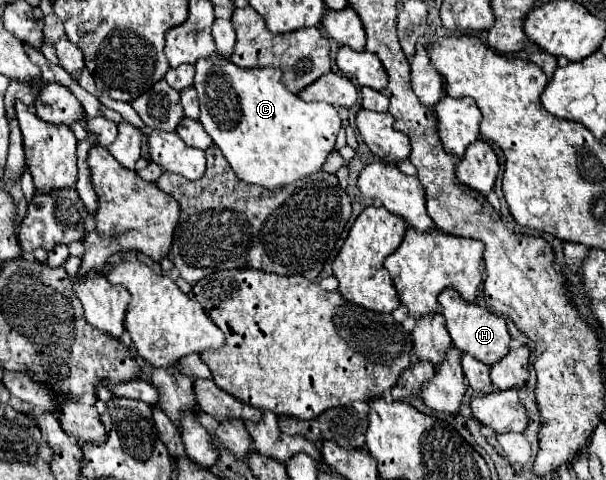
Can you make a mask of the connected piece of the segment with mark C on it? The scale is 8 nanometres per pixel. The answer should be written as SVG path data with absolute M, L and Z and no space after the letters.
M220 53L198 59L194 67L200 123L244 183L284 187L302 175L318 171L326 155L334 151L334 141L342 127L340 115L328 103L306 103L288 91L278 67L242 69Z

